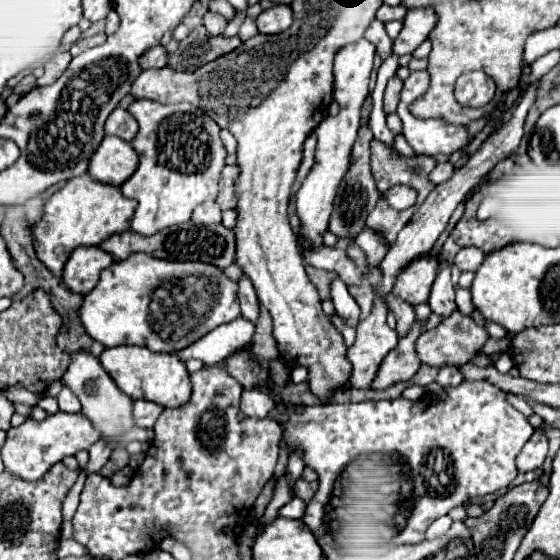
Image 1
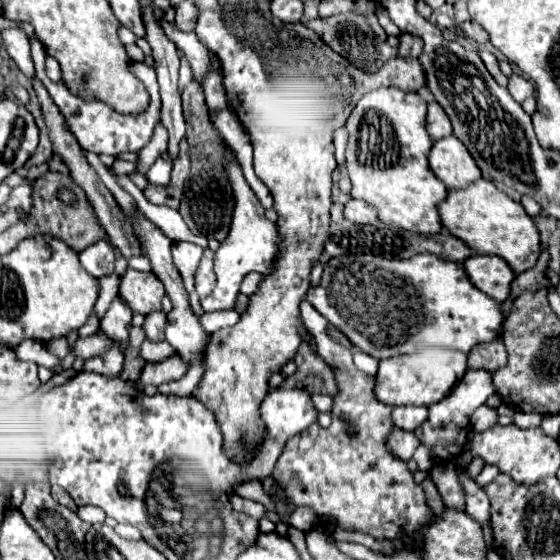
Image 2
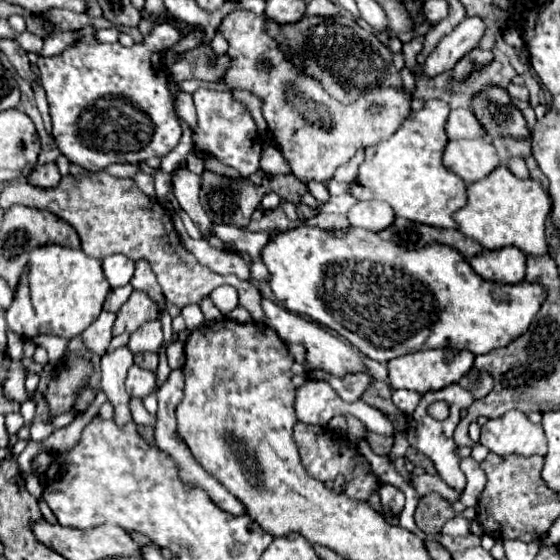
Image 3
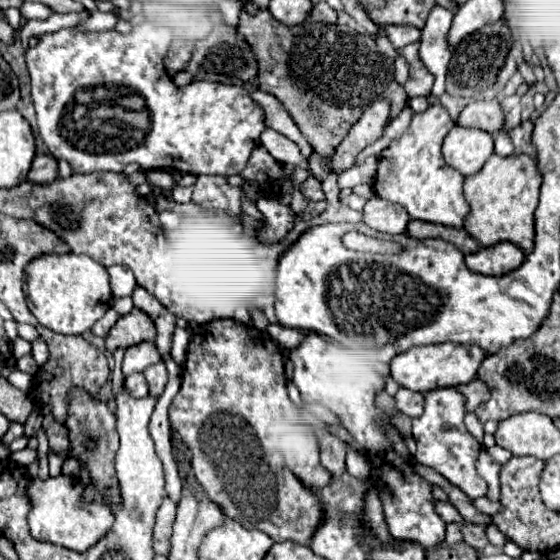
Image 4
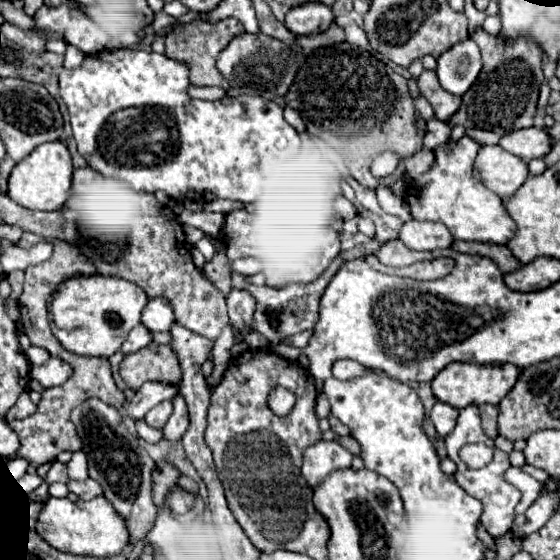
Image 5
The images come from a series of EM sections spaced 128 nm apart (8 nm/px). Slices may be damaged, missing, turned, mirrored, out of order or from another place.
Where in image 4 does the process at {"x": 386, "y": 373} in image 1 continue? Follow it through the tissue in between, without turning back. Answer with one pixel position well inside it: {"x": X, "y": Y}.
{"x": 138, "y": 385}

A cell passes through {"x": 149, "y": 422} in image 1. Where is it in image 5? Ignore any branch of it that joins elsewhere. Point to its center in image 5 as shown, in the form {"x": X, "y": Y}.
{"x": 444, "y": 417}

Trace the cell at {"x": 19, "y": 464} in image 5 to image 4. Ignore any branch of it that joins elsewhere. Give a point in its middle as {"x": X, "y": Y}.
{"x": 16, "y": 430}

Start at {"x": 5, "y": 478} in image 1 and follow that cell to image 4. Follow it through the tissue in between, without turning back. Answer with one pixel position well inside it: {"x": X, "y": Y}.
{"x": 524, "y": 518}

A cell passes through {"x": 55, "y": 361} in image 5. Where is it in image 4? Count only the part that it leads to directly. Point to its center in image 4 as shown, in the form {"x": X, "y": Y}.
{"x": 40, "y": 353}

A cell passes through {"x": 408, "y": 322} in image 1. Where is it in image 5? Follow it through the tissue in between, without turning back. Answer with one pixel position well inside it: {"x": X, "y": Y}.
{"x": 178, "y": 424}

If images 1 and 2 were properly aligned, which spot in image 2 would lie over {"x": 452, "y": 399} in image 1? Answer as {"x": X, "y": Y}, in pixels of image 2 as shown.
{"x": 113, "y": 399}

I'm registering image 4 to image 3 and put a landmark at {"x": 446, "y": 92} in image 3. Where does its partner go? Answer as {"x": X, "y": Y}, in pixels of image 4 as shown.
{"x": 449, "y": 84}

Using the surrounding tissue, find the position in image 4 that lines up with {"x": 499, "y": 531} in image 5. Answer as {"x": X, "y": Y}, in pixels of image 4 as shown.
{"x": 474, "y": 515}

